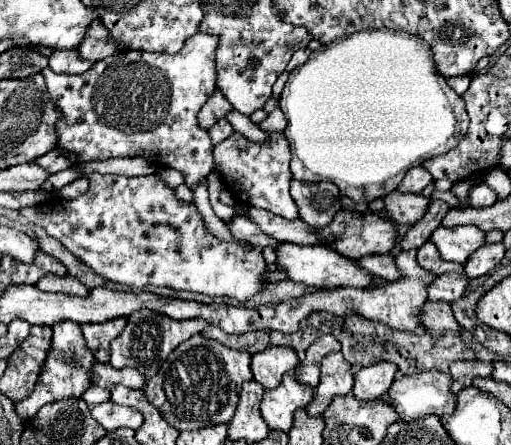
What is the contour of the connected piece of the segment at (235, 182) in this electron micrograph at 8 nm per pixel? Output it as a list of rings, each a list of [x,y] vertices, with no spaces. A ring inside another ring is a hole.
[[[233,133],[229,141],[215,145],[213,149],[214,162],[219,162],[220,170],[227,170],[224,179],[231,182],[231,191],[241,191],[239,200],[248,206],[257,207],[281,215],[285,219],[297,219],[297,205],[289,195],[291,169],[289,169],[289,143],[283,133],[271,133],[269,145],[249,145],[245,137]]]

